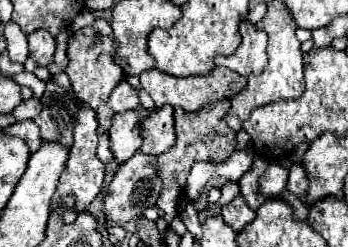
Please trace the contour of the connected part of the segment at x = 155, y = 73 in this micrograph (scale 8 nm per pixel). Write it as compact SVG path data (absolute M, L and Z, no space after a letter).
M154 68L154 70L146 70L144 74L140 74L140 82L142 82L144 90L154 98L158 108L162 108L164 104L170 104L170 106L182 108L186 112L196 112L202 106L216 102L222 96L232 98L246 86L246 78L240 78L240 74L236 74L228 68L214 68L206 76L188 76L188 78L176 78L176 76L164 74L164 72Z

